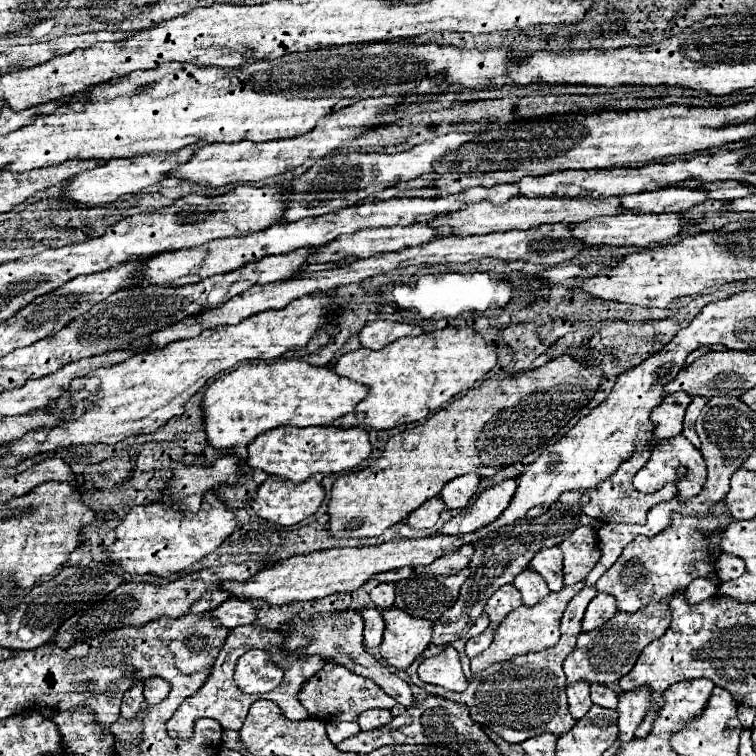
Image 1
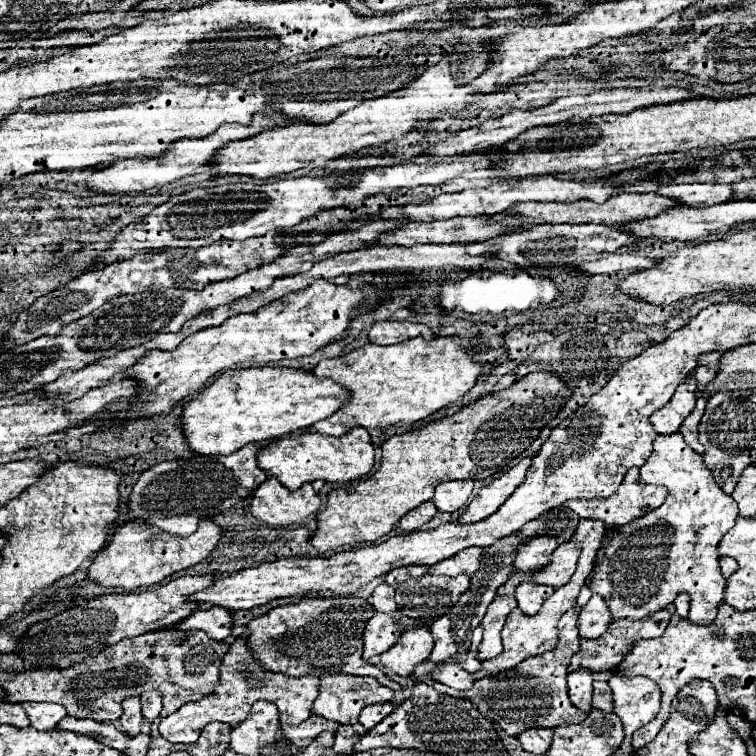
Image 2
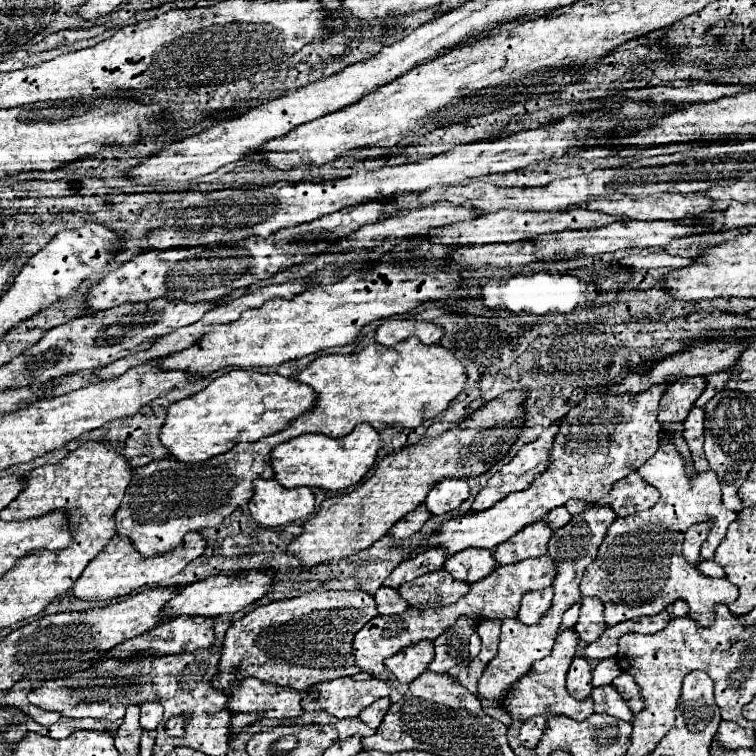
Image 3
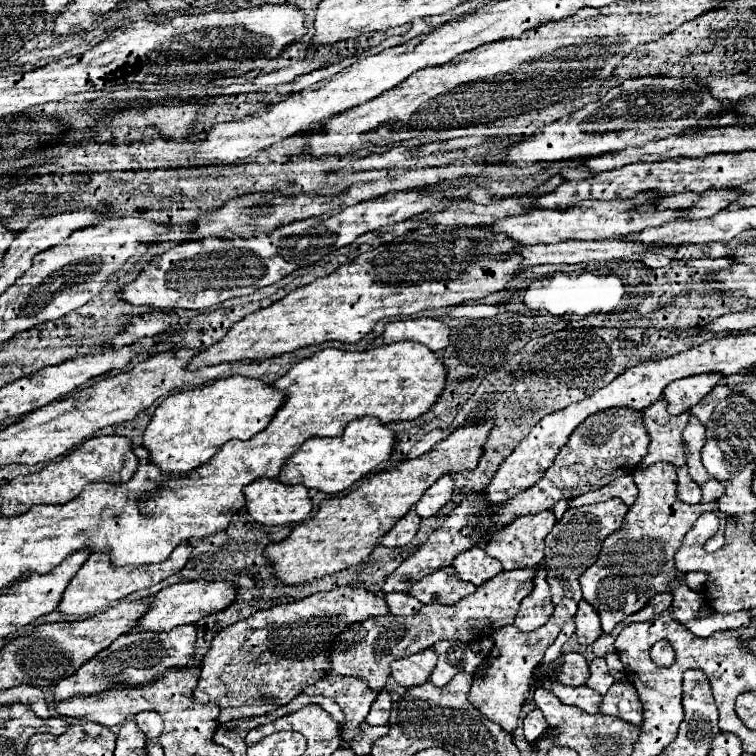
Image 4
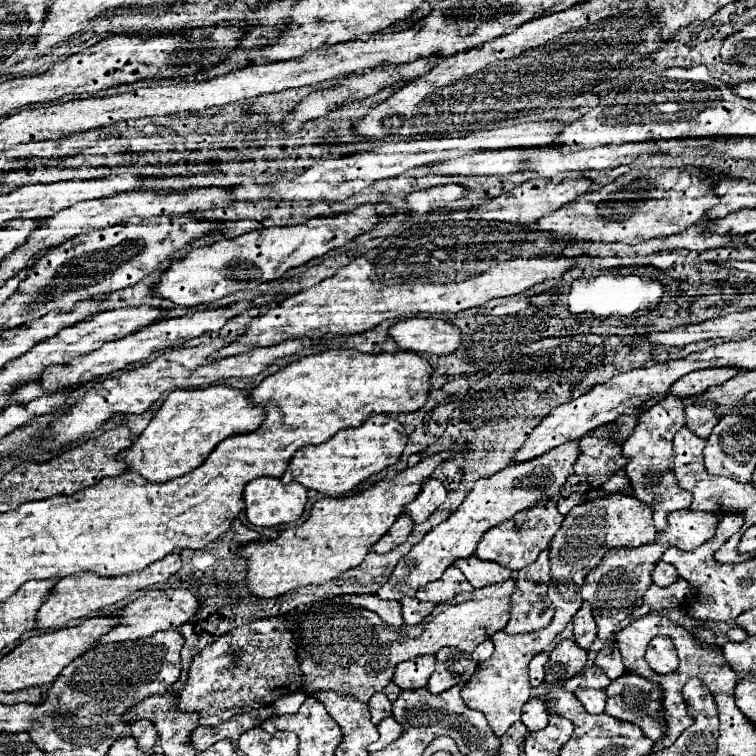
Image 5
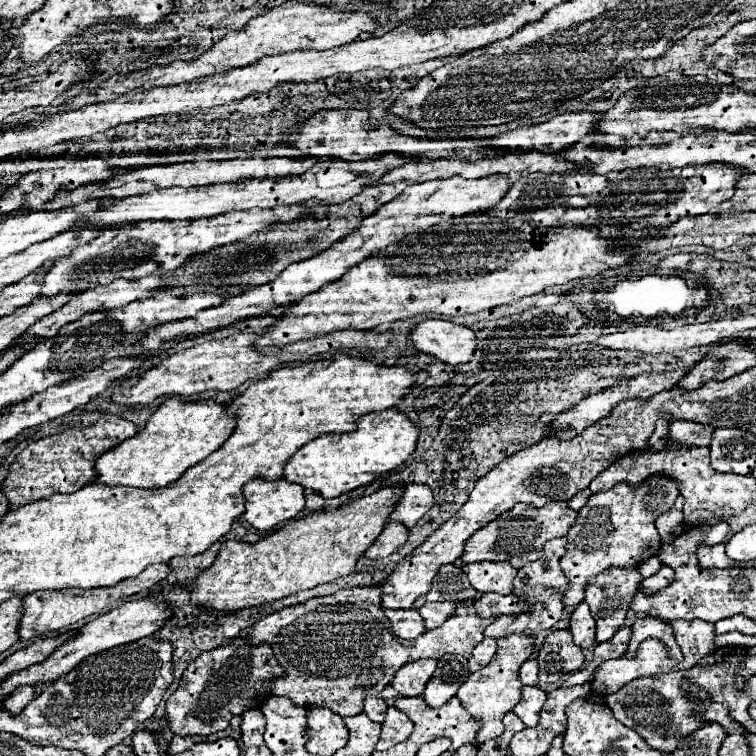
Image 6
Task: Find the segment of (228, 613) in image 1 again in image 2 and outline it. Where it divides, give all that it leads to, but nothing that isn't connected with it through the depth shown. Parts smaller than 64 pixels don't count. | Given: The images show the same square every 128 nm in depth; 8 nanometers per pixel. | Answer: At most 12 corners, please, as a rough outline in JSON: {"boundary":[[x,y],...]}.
{"boundary":[[224,608],[192,612],[182,632],[204,630],[212,640],[232,634],[234,612]]}

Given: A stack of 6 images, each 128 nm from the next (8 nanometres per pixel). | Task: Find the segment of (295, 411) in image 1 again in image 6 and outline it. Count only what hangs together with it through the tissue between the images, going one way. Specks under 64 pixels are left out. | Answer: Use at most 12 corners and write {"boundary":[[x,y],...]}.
{"boundary":[[168,398],[96,460],[96,484],[162,488],[218,450],[236,416]]}

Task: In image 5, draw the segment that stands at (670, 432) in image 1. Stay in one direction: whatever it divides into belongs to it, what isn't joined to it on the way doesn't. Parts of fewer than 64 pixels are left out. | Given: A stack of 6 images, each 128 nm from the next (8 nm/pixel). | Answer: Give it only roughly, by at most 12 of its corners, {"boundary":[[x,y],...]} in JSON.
{"boundary":[[736,368],[696,370],[682,376],[670,394],[686,400],[704,394],[706,388],[720,386]]}

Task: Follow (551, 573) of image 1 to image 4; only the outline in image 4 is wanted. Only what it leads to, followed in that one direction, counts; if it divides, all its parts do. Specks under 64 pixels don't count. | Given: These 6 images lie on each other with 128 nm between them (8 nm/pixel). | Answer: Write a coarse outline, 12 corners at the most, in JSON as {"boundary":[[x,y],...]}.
{"boundary":[[520,516],[492,536],[486,552],[504,570],[536,566],[556,518]]}

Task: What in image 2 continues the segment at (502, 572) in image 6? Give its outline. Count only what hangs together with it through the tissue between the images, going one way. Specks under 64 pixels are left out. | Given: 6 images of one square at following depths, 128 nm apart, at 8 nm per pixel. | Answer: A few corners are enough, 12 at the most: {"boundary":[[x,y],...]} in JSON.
{"boundary":[[466,548],[430,566],[436,576],[472,576],[480,566],[482,548]]}

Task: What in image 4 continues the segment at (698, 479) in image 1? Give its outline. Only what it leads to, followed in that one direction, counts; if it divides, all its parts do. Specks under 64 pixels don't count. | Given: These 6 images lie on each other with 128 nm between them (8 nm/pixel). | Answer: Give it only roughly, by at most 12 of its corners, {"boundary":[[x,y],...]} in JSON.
{"boundary":[[636,470],[636,504],[580,576],[584,600],[612,632],[654,592],[686,580],[674,564],[716,502],[678,500],[678,474]]}

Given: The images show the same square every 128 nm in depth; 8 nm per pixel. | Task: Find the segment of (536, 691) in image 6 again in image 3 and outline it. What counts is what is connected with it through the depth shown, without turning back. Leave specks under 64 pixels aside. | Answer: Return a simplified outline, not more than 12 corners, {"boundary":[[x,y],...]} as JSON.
{"boundary":[[534,716],[522,724],[518,738],[536,748],[546,728],[546,718]]}

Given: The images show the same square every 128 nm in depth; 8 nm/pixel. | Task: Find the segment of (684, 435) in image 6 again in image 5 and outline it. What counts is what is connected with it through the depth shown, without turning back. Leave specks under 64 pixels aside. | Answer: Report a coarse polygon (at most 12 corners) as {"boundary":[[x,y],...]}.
{"boundary":[[686,404],[686,426],[708,438],[716,404]]}

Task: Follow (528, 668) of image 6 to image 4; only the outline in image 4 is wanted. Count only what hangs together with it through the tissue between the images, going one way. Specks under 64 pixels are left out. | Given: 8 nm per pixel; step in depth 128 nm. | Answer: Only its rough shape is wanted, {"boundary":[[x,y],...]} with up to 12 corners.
{"boundary":[[574,622],[558,634],[554,644],[546,650],[544,662],[560,656],[562,646],[574,634]]}

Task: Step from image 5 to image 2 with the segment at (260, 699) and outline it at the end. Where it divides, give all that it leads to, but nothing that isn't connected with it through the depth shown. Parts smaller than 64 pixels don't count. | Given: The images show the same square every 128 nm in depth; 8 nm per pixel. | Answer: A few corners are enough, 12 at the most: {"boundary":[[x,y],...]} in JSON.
{"boundary":[[304,598],[248,624],[258,664],[288,676],[360,674],[374,610],[364,598]]}

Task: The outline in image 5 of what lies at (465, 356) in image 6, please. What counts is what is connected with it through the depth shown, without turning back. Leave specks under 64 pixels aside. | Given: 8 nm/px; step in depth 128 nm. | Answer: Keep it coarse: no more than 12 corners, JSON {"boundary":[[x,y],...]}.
{"boundary":[[404,318],[388,334],[402,350],[452,354],[460,328]]}

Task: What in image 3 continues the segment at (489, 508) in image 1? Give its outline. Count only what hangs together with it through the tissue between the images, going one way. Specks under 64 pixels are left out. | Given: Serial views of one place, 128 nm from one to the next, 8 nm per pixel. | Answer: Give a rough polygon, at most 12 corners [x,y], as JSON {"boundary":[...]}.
{"boundary":[[558,424],[540,434],[476,494],[472,512],[528,488],[548,468]]}

